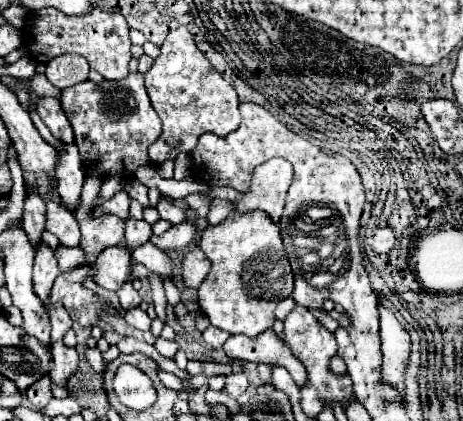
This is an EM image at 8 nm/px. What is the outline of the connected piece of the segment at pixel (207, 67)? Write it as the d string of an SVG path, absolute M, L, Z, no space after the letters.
M186 26L172 30L160 48L162 54L144 74L148 96L162 120L162 134L148 148L150 162L156 166L166 160L174 160L180 152L192 152L200 134L212 132L216 136L226 136L240 124L240 102L236 90L220 76L218 70L212 68L206 56L198 52L194 36L188 32Z

